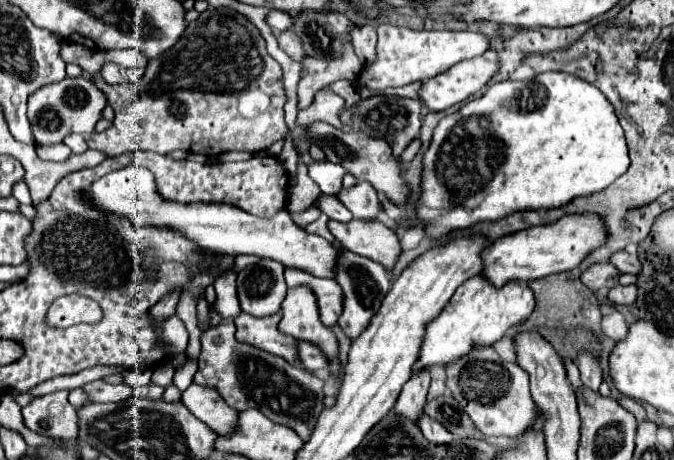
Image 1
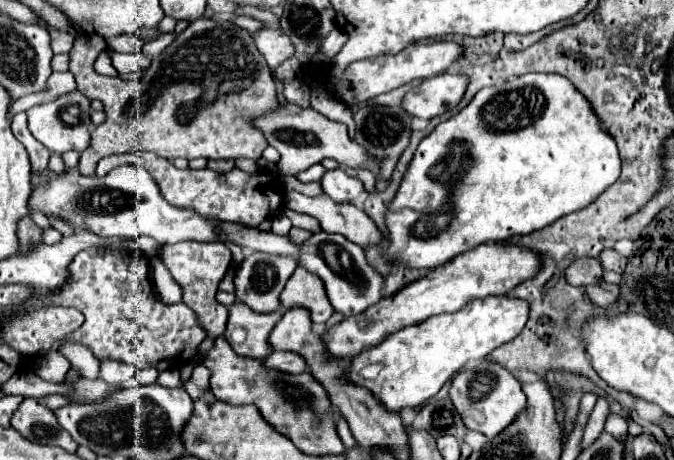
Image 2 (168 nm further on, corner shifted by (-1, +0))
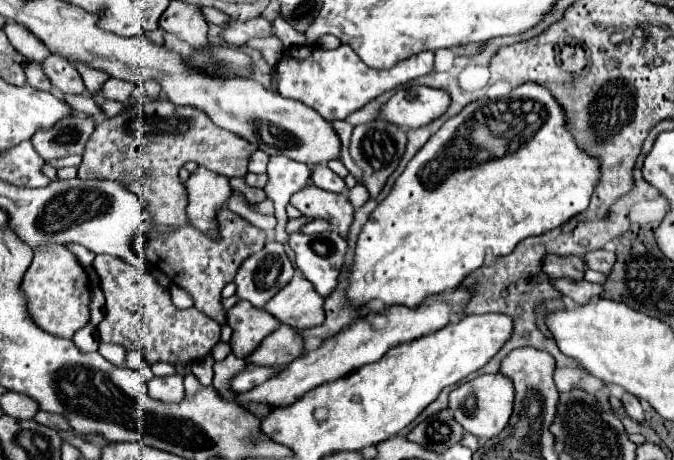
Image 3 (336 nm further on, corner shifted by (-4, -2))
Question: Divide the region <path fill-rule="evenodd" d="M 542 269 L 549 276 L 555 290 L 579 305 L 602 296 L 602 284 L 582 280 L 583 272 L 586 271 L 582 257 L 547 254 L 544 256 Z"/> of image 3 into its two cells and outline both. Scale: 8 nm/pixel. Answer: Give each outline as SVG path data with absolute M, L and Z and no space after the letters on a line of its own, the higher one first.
M547 254L544 256L542 269L549 279L582 280L586 265L579 256Z
M550 279L553 288L577 302L579 305L586 304L589 300L598 299L604 291L602 284L586 282L585 280Z

